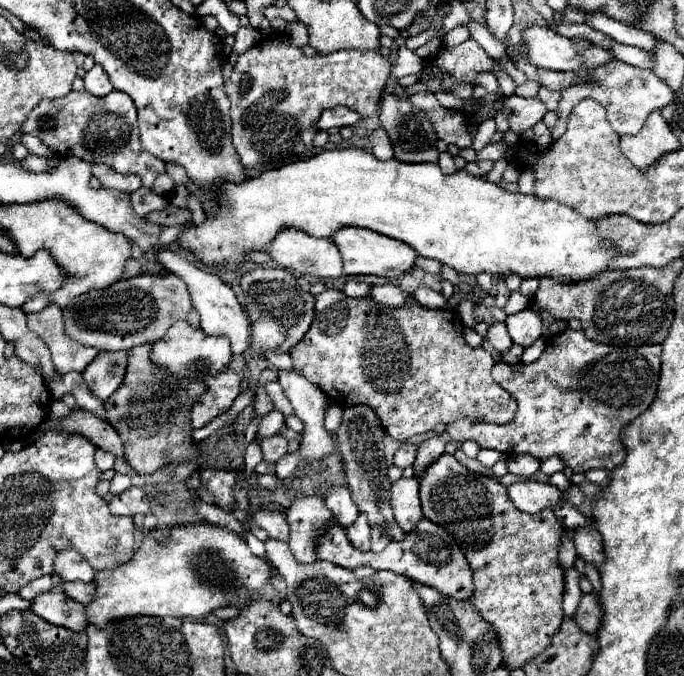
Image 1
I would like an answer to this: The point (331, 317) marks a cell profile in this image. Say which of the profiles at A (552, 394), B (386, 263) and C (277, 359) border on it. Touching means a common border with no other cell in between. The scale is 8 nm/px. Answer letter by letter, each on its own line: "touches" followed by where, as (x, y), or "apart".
A: touches (502, 388)
B: apart
C: touches (291, 360)

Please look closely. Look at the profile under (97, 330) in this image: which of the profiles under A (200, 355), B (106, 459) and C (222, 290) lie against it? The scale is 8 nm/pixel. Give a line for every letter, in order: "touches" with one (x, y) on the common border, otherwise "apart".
A: touches (167, 330)
B: apart
C: touches (185, 284)

